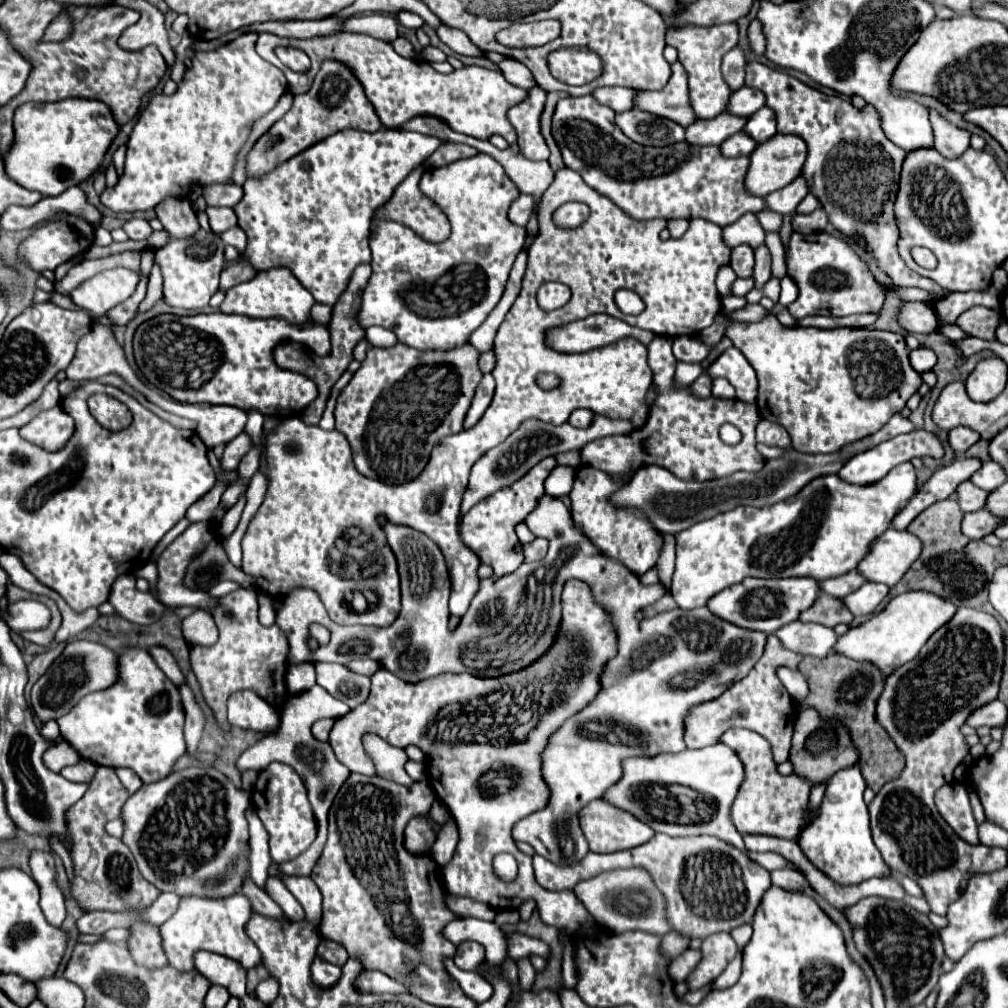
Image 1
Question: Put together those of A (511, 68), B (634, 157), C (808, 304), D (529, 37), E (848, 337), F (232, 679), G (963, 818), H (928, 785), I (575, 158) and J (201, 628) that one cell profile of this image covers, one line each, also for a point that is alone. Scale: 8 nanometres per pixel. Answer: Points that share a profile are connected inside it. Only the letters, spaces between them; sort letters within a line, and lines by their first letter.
A
B I
C
D
E
F
G
H
J

